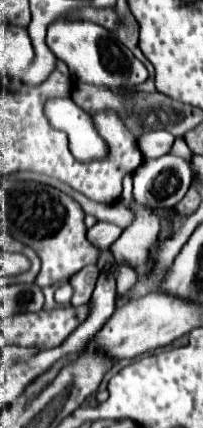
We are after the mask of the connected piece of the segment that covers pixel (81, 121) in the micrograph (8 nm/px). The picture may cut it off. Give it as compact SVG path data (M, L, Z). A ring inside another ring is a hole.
M53 99L47 105L47 117L53 127L69 135L71 153L79 161L103 159L103 155L109 153L107 143L101 141L101 135L93 127L91 115L87 115L71 99Z

